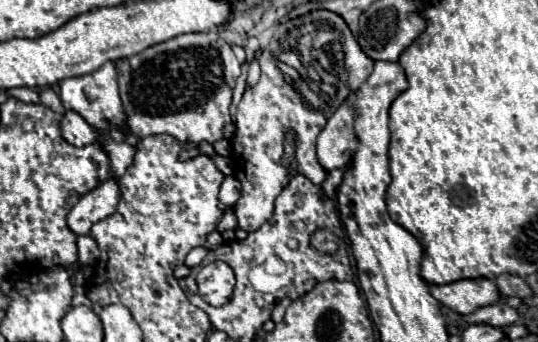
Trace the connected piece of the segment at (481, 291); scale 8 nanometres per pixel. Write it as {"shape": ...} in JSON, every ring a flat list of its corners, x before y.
{"shape":[[457,280,445,286,431,286,433,298,457,314,471,314,477,308,497,304,501,300,499,288,493,280]]}

